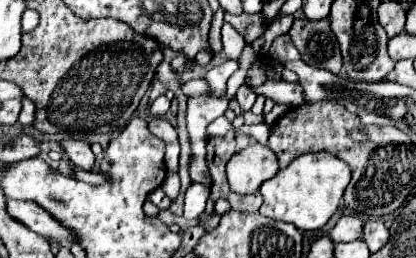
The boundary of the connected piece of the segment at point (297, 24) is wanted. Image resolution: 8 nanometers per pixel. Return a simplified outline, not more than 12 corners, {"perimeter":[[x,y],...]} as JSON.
{"perimeter":[[296,19],[288,35],[304,63],[340,73],[330,19]]}

